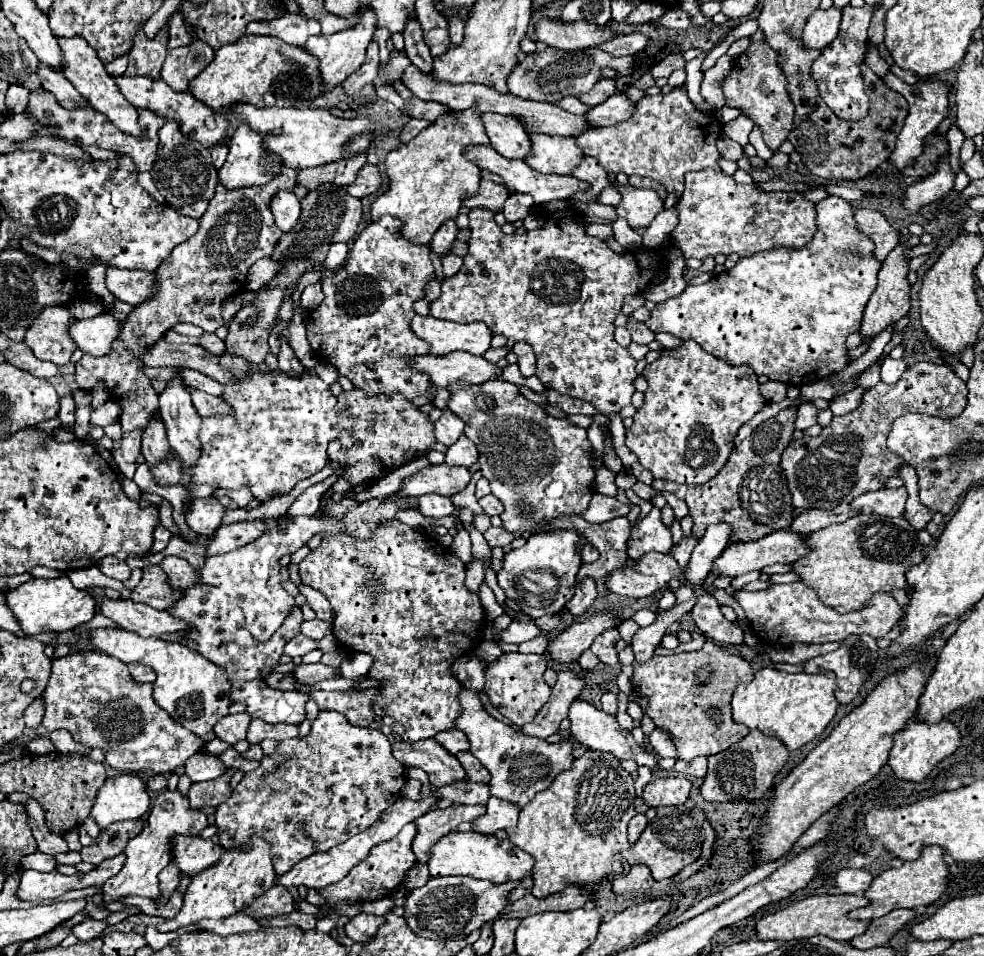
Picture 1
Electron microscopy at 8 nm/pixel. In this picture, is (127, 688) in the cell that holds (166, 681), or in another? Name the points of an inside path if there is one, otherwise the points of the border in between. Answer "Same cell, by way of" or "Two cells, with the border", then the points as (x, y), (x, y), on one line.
Two cells, with the border (153, 684), (153, 696), (156, 705), (167, 711), (169, 716), (182, 725), (182, 727), (189, 729), (189, 732), (200, 737), (205, 744)

